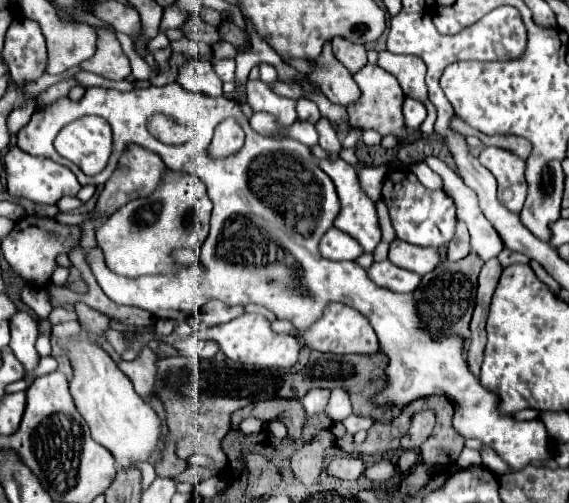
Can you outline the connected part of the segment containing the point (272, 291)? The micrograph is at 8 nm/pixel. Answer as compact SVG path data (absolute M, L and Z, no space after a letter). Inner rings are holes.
M177 82L161 88L135 88L129 92L87 88L83 98L77 102L61 98L61 102L53 102L49 110L37 110L31 116L31 122L17 134L17 146L29 154L49 156L51 160L69 166L71 162L55 152L53 140L65 124L87 114L103 116L111 124L113 152L101 174L87 176L81 168L71 166L82 186L105 184L125 146L135 142L157 152L167 168L197 174L207 184L207 192L213 202L211 230L203 246L197 250L197 262L191 266L177 266L173 274L125 278L113 274L103 262L93 262L99 248L83 250L85 262L93 270L101 290L113 302L149 310L157 319L172 319L173 312L179 311L196 313L209 300L221 300L227 306L255 302L273 310L277 318L291 320L299 330L313 326L313 322L317 322L323 310L333 302L353 306L369 320L379 336L381 352L389 358L385 370L387 384L379 394L375 394L375 398L371 398L373 406L399 412L419 398L443 394L455 406L455 430L463 438L477 438L491 446L511 470L553 458L553 444L545 424L539 418L519 422L513 416L501 414L497 394L481 386L479 378L469 370L463 338L457 338L455 334L449 338L429 334L421 314L417 314L417 300L413 294L397 294L373 284L357 262L333 262L319 256L321 232L333 226L333 220L339 214L339 196L331 178L317 166L309 146L293 138L265 138L251 130L249 120L245 120L235 100L189 92ZM155 112L163 112L179 124L191 124L195 128L195 136L179 146L155 140L145 126L147 118ZM229 116L243 128L245 146L237 156L213 160L207 154L207 146L213 138L215 126Z

